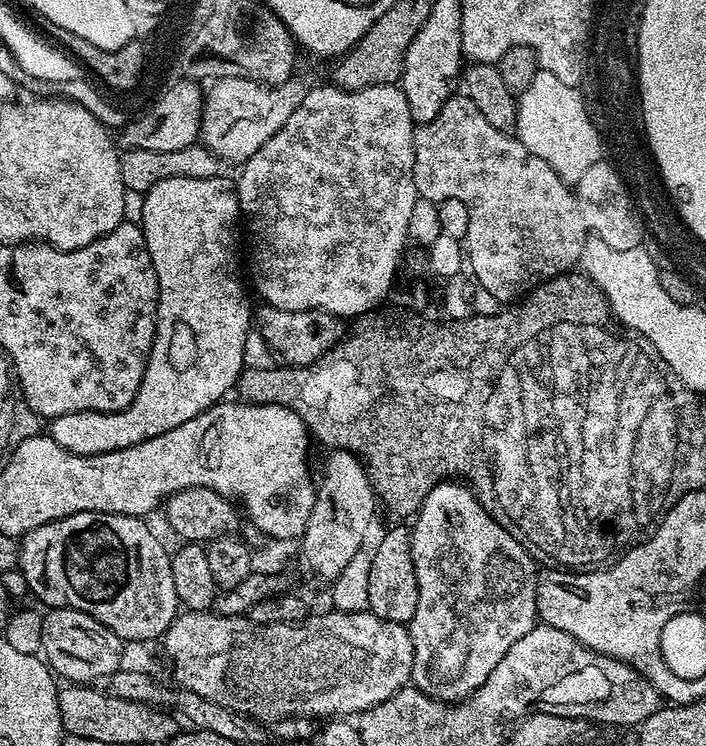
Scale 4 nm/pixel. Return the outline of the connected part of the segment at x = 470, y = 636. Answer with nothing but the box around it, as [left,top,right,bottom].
[407,482,538,702]

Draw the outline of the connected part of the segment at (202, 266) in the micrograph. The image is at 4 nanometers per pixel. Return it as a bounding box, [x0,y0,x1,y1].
[50,175,254,456]

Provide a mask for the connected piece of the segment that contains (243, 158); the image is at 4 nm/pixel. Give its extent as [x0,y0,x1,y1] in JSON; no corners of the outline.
[200,76,309,166]

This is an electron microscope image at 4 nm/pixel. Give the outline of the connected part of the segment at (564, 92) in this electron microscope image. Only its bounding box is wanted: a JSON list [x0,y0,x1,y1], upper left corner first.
[515,70,597,182]

